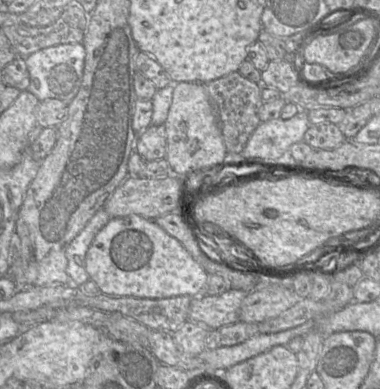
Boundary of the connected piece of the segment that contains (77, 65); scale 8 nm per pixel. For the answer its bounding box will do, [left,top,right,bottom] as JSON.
[25,43,86,103]

